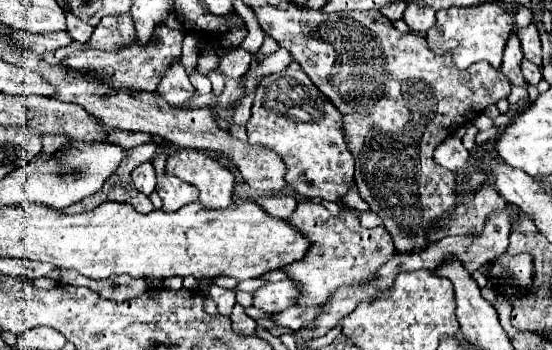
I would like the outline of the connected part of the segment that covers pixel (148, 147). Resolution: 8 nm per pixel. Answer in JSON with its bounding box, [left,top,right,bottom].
[64,142,158,212]

